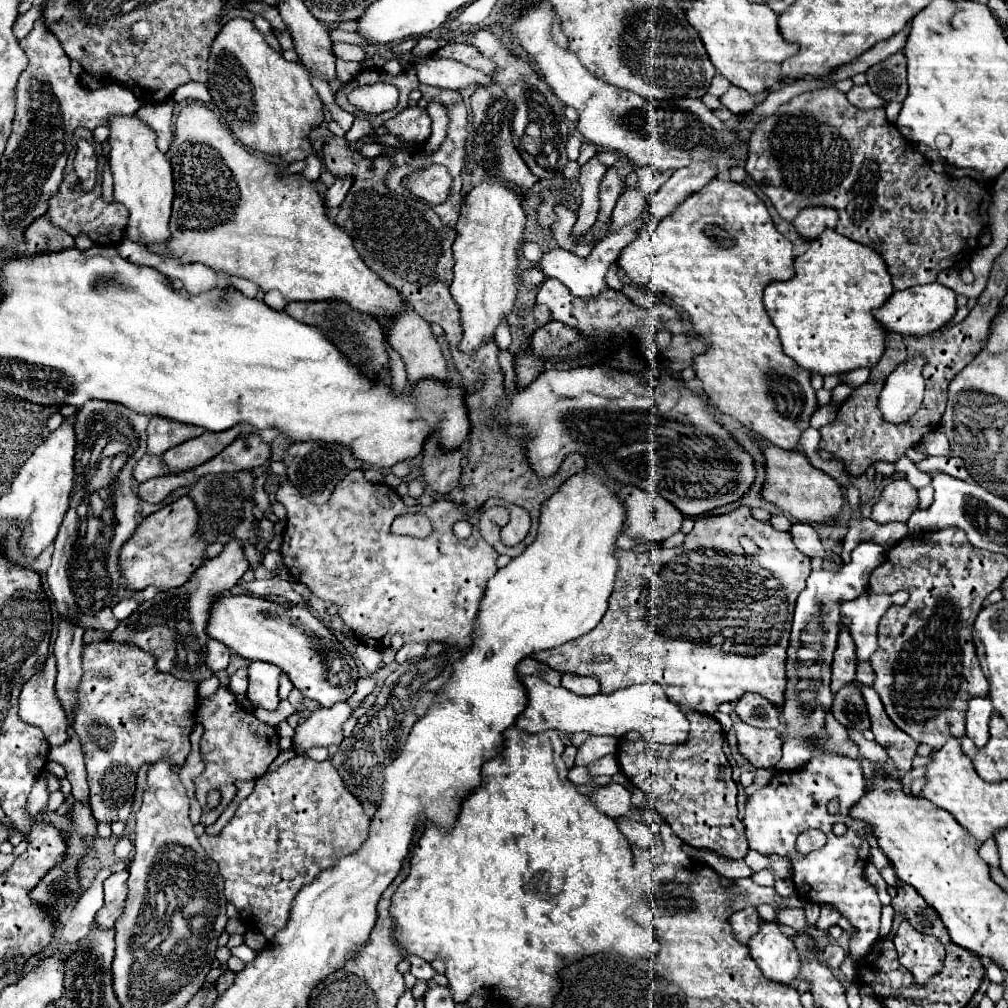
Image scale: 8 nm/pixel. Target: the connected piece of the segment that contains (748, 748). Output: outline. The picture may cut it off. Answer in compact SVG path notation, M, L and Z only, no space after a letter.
M731 712L731 718L733 728L737 730L739 754L755 768L773 768L781 760L781 732L741 724L735 712Z

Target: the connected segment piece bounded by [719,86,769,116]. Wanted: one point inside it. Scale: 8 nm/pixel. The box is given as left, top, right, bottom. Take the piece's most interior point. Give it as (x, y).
(738, 101)

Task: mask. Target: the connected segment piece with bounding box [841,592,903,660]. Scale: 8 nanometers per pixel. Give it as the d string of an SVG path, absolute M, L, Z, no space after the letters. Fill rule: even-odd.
M865 592L861 598L855 598L849 604L841 606L841 614L851 618L849 630L855 640L859 660L869 660L877 650L877 624L893 604L903 604L901 592L895 596Z

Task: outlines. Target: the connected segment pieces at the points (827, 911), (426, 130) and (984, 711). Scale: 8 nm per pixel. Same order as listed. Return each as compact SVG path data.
M821 906L821 916L819 916L819 920L815 922L815 928L817 928L817 930L827 930L829 926L837 924L839 918L841 918L839 910L835 910L833 906Z
M409 106L405 112L399 112L395 118L387 120L385 128L389 128L389 134L399 136L405 142L423 144L431 134L431 118L423 108Z
M973 698L967 710L967 736L975 742L977 748L983 748L989 740L989 718L993 714L993 706L989 698Z

